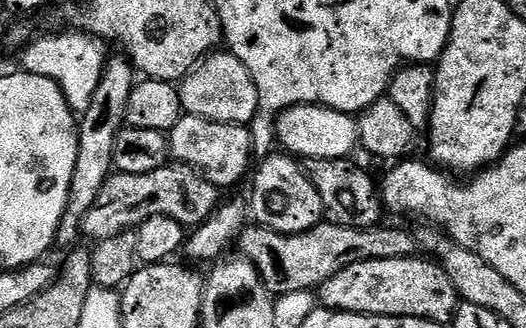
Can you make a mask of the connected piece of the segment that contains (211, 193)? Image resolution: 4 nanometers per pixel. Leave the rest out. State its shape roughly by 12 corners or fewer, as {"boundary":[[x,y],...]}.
{"boundary":[[185,163],[113,173],[81,231],[117,237],[153,217],[194,229],[220,188]]}

